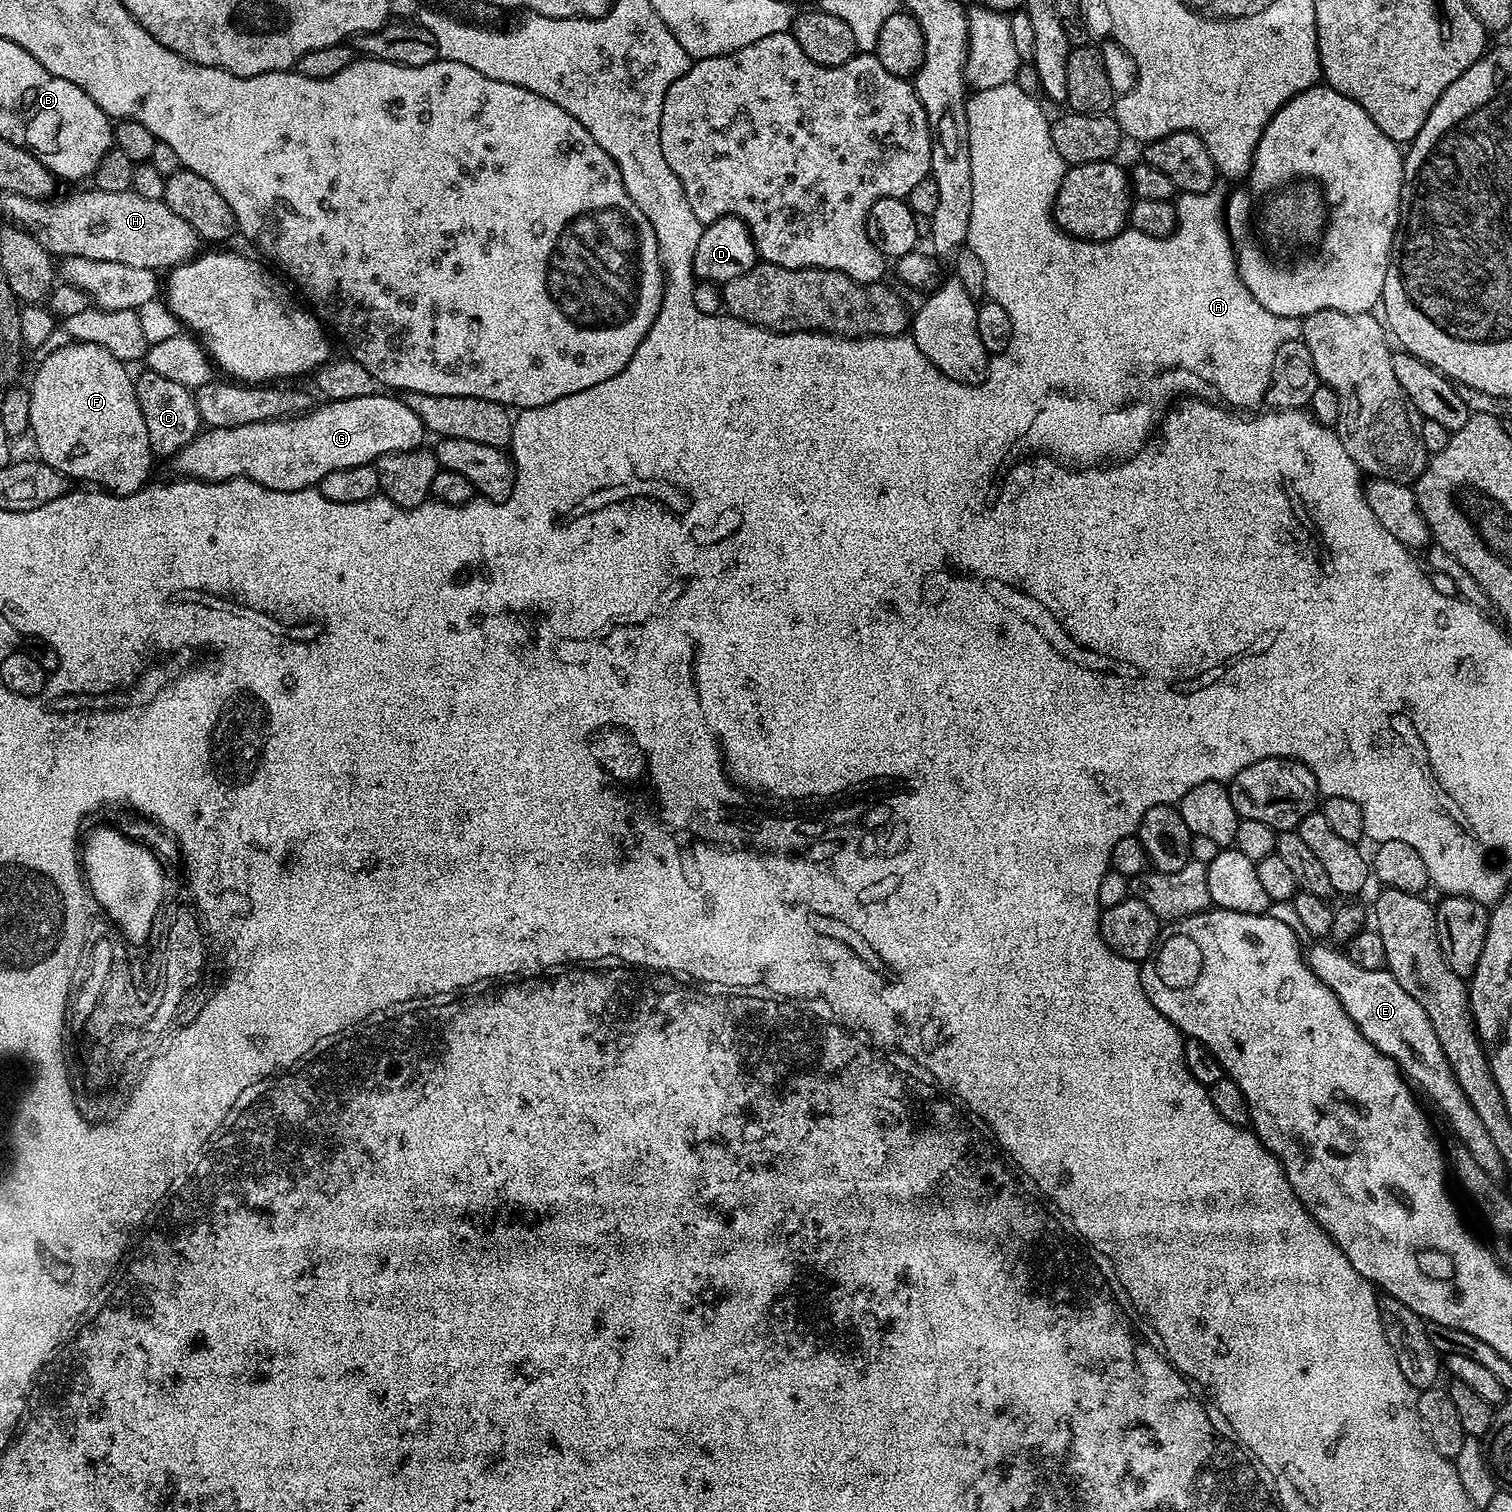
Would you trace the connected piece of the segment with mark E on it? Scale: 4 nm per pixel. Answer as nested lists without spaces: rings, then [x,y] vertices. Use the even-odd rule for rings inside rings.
[[[1316,942],[1306,952],[1308,969],[1328,986],[1342,1002],[1342,1010],[1355,1022],[1356,1028],[1373,1046],[1382,1050],[1390,1059],[1394,1060],[1400,1071],[1413,1085],[1420,1084],[1421,1093],[1428,1092],[1428,1096],[1440,1107],[1445,1118],[1452,1123],[1452,1130],[1457,1141],[1469,1150],[1471,1157],[1486,1170],[1486,1174],[1499,1177],[1504,1163],[1498,1154],[1490,1134],[1486,1134],[1486,1126],[1482,1126],[1482,1118],[1478,1118],[1474,1106],[1462,1094],[1462,1086],[1454,1078],[1454,1070],[1442,1054],[1442,1046],[1438,1042],[1438,1034],[1434,1034],[1434,1026],[1430,1026],[1430,1018],[1426,1018],[1426,1010],[1398,986],[1392,973],[1379,968],[1366,970],[1350,962],[1350,958],[1339,947],[1328,942]],[[1332,947],[1332,948],[1331,948]],[[1340,951],[1340,952],[1339,952]]]

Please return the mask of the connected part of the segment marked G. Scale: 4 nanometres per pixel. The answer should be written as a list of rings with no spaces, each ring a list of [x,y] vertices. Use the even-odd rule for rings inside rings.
[[[377,394],[367,396],[366,398],[346,398],[345,400],[330,400],[313,407],[312,411],[303,416],[289,416],[283,420],[263,420],[262,422],[254,422],[250,426],[234,426],[233,428],[208,428],[201,431],[184,447],[181,452],[171,457],[170,464],[177,468],[181,477],[190,480],[253,480],[262,486],[266,486],[270,490],[282,490],[283,492],[293,492],[294,490],[302,490],[319,485],[322,478],[326,478],[326,474],[334,474],[334,470],[346,470],[350,466],[362,466],[363,464],[372,464],[380,459],[381,456],[390,454],[391,452],[413,452],[416,448],[421,447],[425,443],[426,429],[424,423],[418,418],[418,414],[414,414],[414,410],[410,410],[410,406],[406,406],[406,402],[396,394]]]

